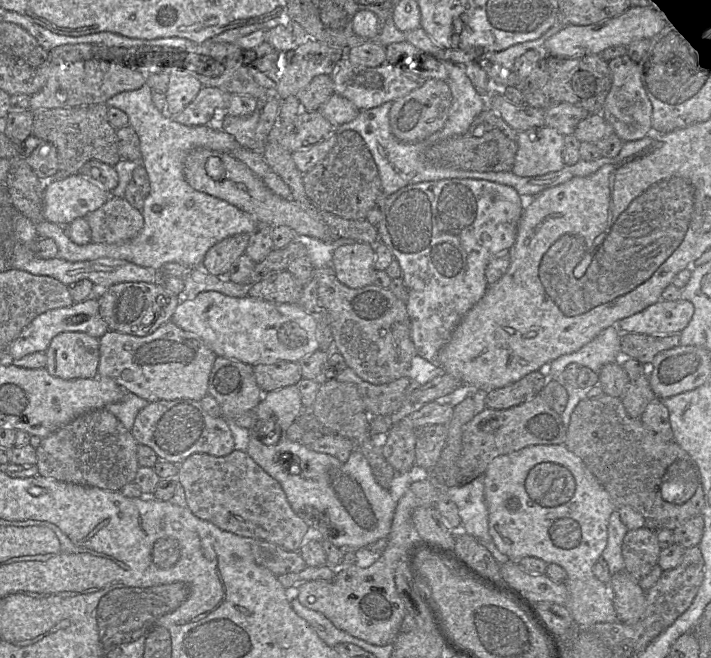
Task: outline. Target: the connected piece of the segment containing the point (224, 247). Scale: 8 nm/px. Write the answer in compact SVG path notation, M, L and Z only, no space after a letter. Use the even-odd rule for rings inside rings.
M238 234L216 243L207 251L201 268L209 274L225 277L232 264L245 254L249 238L250 234Z

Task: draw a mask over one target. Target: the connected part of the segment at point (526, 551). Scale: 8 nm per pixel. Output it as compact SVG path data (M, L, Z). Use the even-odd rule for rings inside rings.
M564 444L533 445L496 457L488 465L486 471L484 472L484 477L484 495L488 509L489 534L497 549L502 554L506 555L509 560L516 562L517 564L518 561L524 557L536 557L543 560L547 564L557 564L562 567L567 574L565 585L568 591L568 599L565 606L569 610L573 622L578 626L578 628L589 628L597 623L618 621L613 605L613 597L610 585L602 583L593 574L593 566L601 558L602 552L606 547L609 518L613 510L616 508L612 503L608 492L599 483L584 462L574 453L569 451Z

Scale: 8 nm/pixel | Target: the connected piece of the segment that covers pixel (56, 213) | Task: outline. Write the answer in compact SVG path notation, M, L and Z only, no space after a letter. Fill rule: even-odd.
M77 173L64 179L45 181L43 199L43 219L67 227L77 218L85 218L90 212L100 208L110 197L110 192Z

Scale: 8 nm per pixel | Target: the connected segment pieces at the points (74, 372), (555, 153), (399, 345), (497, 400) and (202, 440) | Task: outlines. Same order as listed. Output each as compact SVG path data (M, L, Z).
M83 332L55 336L45 351L50 375L65 379L95 378L100 360L99 339Z
M550 127L517 131L517 152L511 172L536 177L565 167L564 135Z
M331 266L314 269L313 277L317 282L318 302L329 316L334 341L333 349L343 356L347 367L364 381L374 385L387 384L408 376L411 360L417 353L411 339L406 302L397 298L388 288L373 284L358 289L349 288L337 279Z
M545 369L531 372L510 385L488 391L486 407L508 409L520 405L537 396L547 381Z
M191 399L149 402L135 417L131 433L138 444L153 449L159 460L178 466L194 453L223 457L235 450L230 422L222 416L211 416L200 401Z

